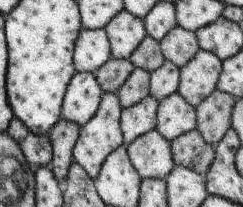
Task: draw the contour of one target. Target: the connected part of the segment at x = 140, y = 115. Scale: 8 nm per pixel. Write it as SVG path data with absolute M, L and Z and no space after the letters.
M149 94L135 105L123 108L120 115L120 128L124 143L128 145L140 135L156 127L158 101Z

